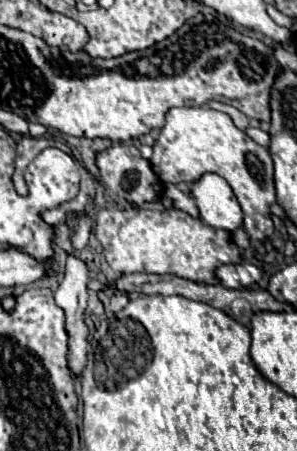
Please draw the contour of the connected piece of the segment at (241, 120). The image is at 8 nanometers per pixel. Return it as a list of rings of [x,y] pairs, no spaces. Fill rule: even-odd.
[[[209,102],[207,106],[213,108],[213,110],[219,110],[219,112],[229,114],[231,120],[235,122],[235,126],[237,126],[239,130],[247,130],[247,128],[249,128],[249,118],[247,118],[243,112],[239,112],[235,106],[231,106],[231,104],[221,104],[221,102]]]

